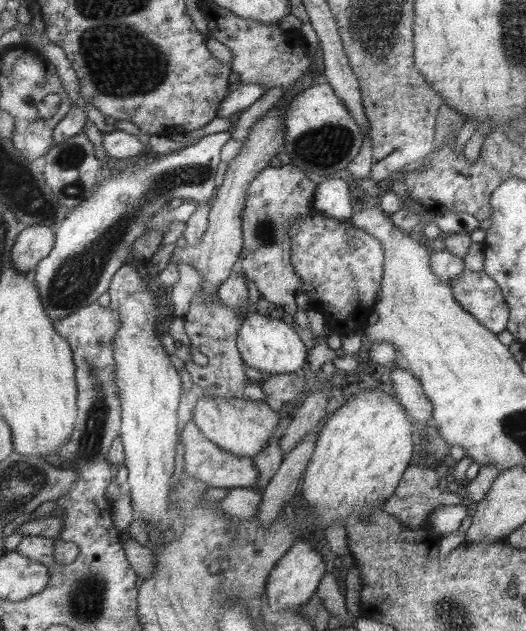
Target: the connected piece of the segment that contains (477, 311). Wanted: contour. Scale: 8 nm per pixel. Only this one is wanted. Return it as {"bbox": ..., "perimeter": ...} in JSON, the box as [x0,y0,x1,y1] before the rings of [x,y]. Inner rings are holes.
{"bbox":[449,271,508,334],"perimeter":[[[467,271],[449,279],[453,298],[485,329],[494,334],[505,331],[508,323],[508,305],[496,282],[483,271]]]}

